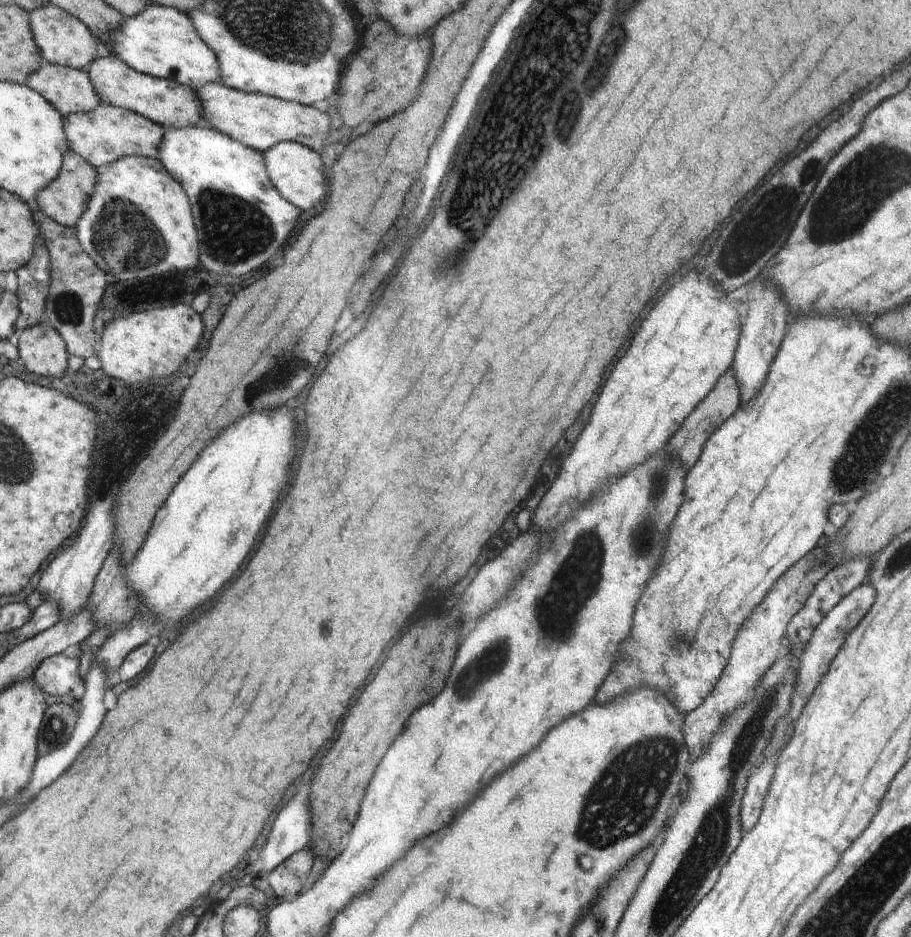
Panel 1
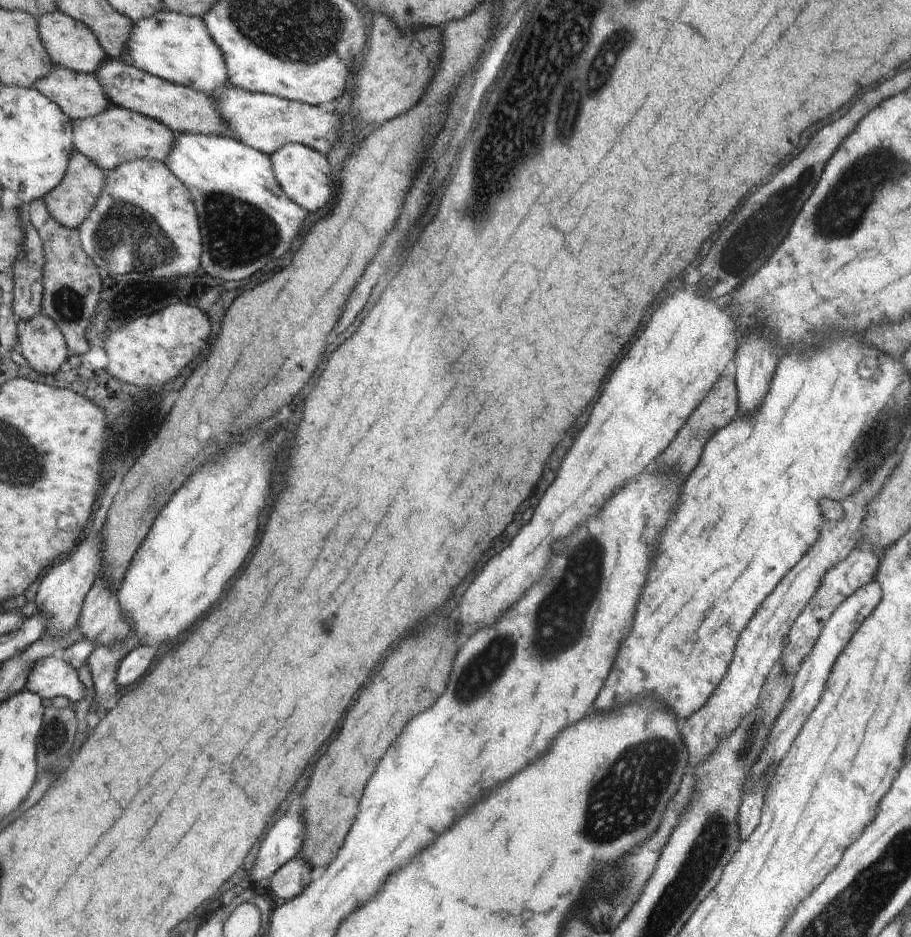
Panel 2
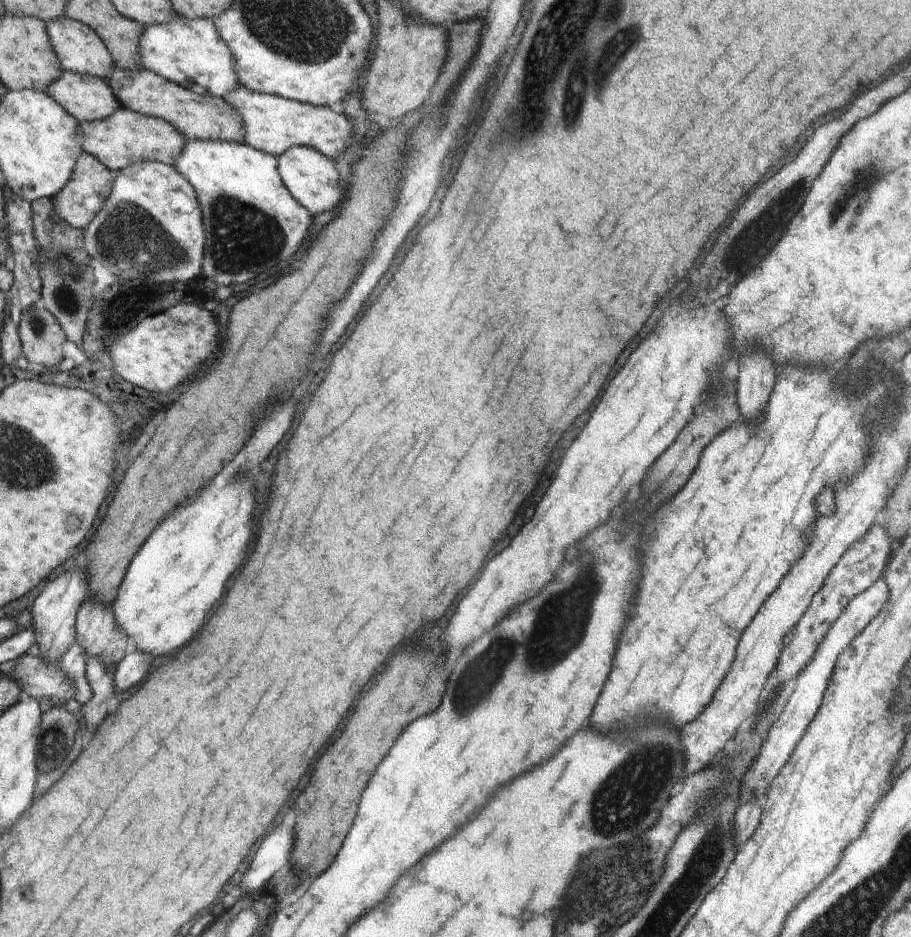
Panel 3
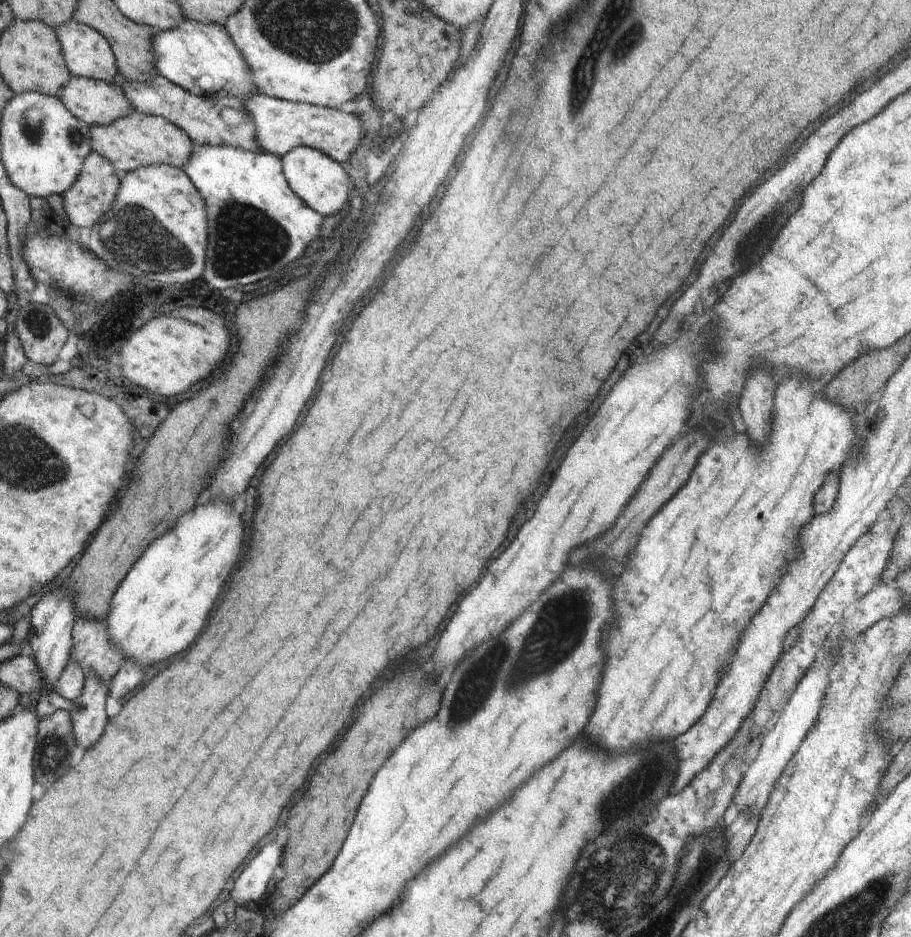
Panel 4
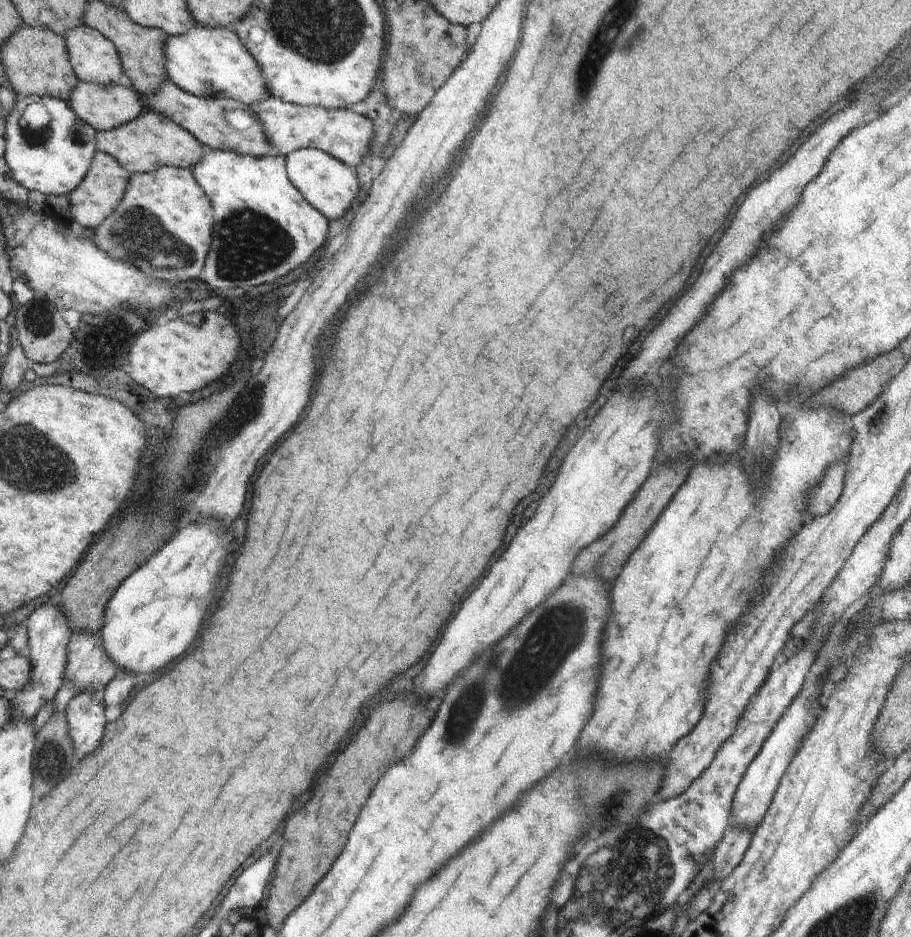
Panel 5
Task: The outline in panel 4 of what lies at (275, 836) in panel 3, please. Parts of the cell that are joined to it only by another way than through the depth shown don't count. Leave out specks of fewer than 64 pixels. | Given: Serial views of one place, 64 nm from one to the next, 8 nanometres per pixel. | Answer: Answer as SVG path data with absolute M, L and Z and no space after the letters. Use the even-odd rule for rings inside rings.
M274 842L266 844L238 876L230 898L236 904L250 904L264 898L274 870L281 866L282 854L282 848L276 846Z

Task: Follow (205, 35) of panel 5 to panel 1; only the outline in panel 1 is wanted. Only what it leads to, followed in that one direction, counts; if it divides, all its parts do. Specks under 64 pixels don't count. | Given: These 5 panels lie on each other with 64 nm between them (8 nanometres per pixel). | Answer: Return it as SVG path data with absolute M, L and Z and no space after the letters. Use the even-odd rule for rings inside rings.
M152 4L148 5L143 13L130 18L124 18L123 25L113 34L113 40L107 46L107 49L101 46L102 53L114 54L119 59L123 59L134 70L152 75L153 77L179 82L181 85L189 86L195 92L200 92L210 83L219 82L221 74L217 54L209 48L197 33L196 27L193 25L188 13L158 4Z

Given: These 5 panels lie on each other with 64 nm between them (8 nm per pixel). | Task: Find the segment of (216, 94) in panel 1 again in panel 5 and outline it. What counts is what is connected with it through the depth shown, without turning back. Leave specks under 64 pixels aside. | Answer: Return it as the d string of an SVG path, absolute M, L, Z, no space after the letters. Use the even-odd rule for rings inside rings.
M268 97L251 107L260 117L265 137L280 155L286 156L292 151L310 147L332 155L351 168L365 169L367 166L364 158L370 152L374 132L372 122L364 115L352 109L327 109L316 105L287 103L276 97Z

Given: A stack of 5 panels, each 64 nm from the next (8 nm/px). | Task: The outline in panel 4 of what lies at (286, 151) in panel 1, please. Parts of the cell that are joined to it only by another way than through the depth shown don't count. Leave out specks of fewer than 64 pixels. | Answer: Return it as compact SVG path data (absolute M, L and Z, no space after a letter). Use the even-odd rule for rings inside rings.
M294 147L281 157L281 161L290 188L305 205L323 217L338 214L342 210L352 190L352 182L342 165L322 151L310 147Z

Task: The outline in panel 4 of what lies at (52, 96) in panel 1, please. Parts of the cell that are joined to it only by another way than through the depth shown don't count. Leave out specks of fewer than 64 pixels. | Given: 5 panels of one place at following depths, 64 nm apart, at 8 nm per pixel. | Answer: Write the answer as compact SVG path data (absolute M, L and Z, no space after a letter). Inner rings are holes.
M74 77L56 97L76 118L92 125L109 125L130 114L134 107L120 85Z

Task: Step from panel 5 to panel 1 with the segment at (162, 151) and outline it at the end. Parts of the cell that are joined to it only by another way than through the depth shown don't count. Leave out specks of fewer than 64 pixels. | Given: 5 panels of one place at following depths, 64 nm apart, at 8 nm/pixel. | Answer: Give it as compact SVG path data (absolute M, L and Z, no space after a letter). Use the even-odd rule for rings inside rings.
M100 106L85 113L72 113L65 118L70 150L87 159L98 172L106 170L119 158L136 155L156 159L163 141L164 127L122 107Z

